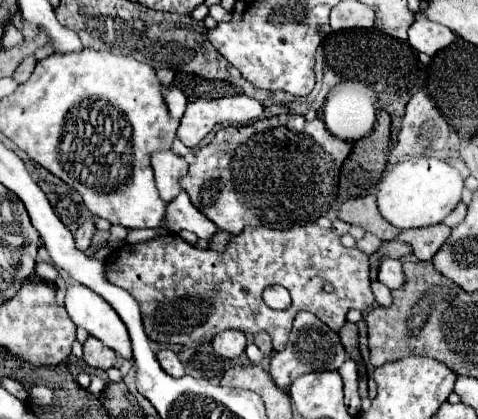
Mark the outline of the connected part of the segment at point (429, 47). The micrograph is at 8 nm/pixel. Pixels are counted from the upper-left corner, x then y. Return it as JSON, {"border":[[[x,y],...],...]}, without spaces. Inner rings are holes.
{"border":[[[416,16],[414,24],[408,30],[408,42],[416,52],[424,52],[428,56],[434,56],[438,50],[450,46],[456,40],[456,34],[438,24],[428,20],[426,16]]]}

